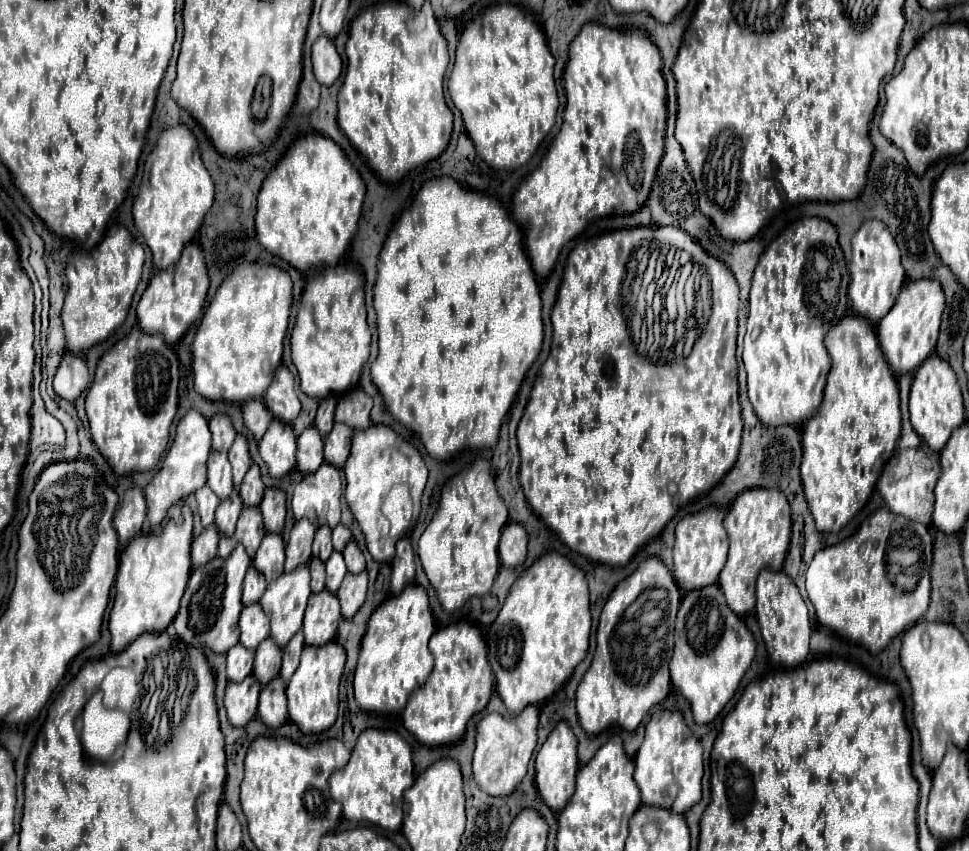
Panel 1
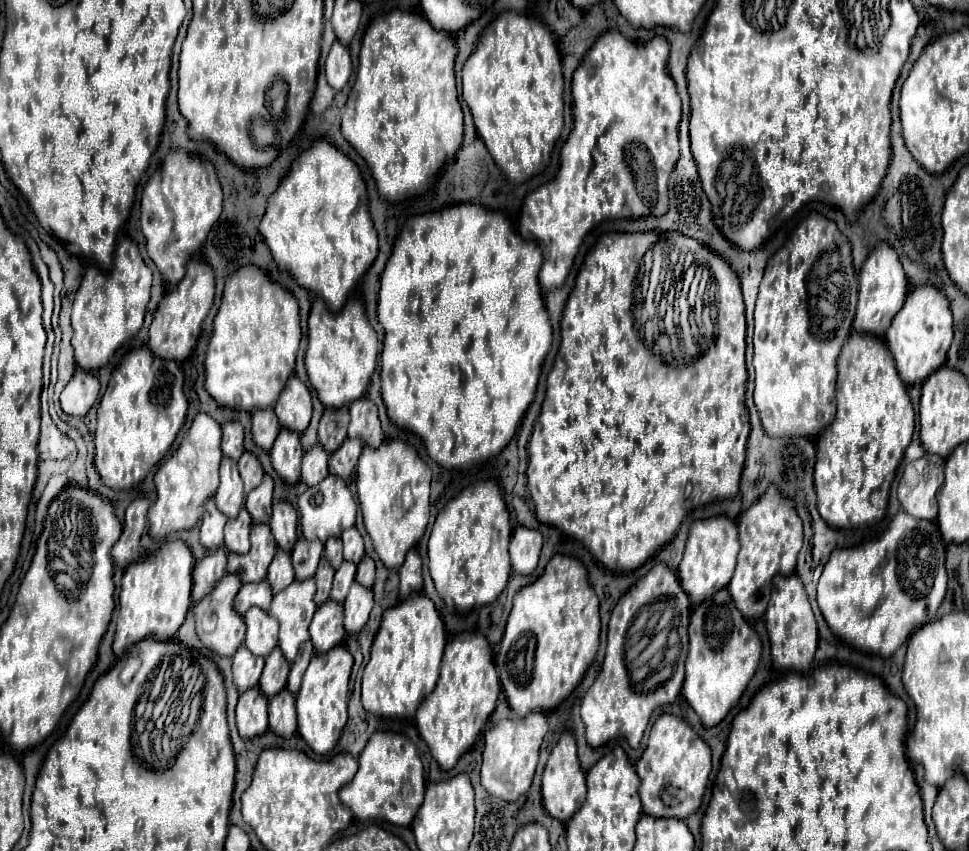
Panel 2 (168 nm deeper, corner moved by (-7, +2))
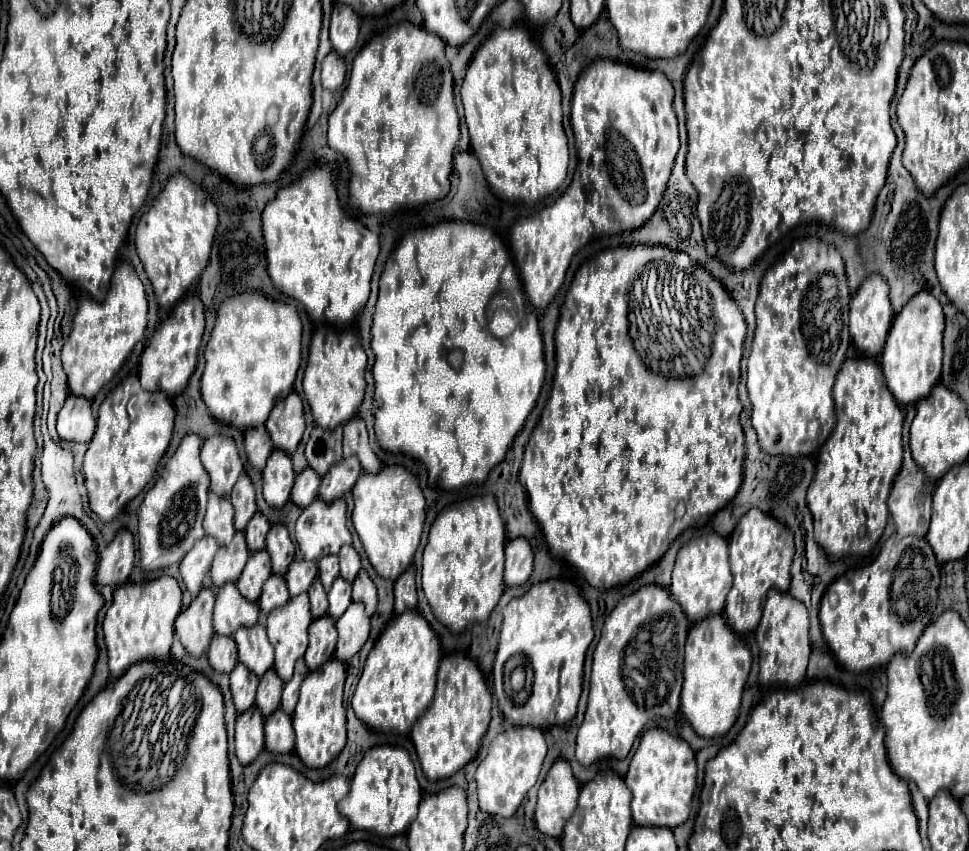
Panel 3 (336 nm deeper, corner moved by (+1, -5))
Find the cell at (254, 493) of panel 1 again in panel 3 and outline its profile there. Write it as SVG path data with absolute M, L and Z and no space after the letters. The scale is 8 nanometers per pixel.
M256 511L254 517L252 517L252 519L248 521L248 525L246 525L246 531L244 531L246 543L248 543L248 549L250 549L250 551L264 549L264 537L266 537L268 529L270 529L268 519L266 519L260 511Z

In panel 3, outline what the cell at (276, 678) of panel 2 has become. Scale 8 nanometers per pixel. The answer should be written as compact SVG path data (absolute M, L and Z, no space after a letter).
M268 669L262 677L260 677L260 685L258 685L258 693L256 693L256 707L260 709L260 713L266 717L268 713L276 711L276 707L280 705L280 691L282 691L284 683L278 677L278 673L274 669Z

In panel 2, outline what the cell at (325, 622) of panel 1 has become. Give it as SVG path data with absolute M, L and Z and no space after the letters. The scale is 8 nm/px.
M328 600L322 606L318 606L314 620L310 624L310 640L316 648L316 652L328 652L328 648L334 648L342 642L346 636L344 630L344 608L342 604Z

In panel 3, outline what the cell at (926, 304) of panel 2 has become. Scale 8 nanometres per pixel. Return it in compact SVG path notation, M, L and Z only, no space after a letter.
M926 291L916 293L896 315L880 357L886 385L898 403L916 403L938 383L942 371L942 337L944 313L940 303Z

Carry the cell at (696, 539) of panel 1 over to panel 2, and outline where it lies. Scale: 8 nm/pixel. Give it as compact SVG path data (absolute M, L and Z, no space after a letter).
M714 516L708 520L696 520L690 526L684 558L678 566L678 578L692 600L692 604L700 604L700 600L706 600L720 588L726 588L732 580L734 568L736 568L736 556L738 556L740 544L738 544L738 528L736 522L726 516Z

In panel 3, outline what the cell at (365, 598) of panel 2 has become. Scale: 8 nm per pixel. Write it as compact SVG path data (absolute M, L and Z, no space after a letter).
M352 601L346 613L336 621L336 629L338 629L336 657L348 663L362 649L370 633L370 617L366 615L364 603Z

